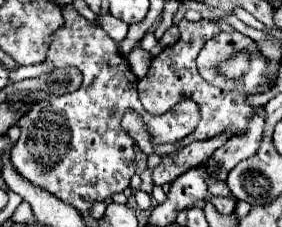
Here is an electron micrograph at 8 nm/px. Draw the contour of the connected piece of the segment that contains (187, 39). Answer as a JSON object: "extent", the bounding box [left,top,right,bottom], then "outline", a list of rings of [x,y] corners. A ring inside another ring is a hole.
{"extent":[138,19,256,157],"outline":[[[182,19],[178,23],[178,29],[180,29],[178,43],[172,47],[166,47],[158,57],[152,59],[148,75],[138,81],[138,93],[140,93],[140,101],[146,109],[146,113],[150,113],[150,115],[164,115],[182,99],[190,99],[200,107],[200,123],[196,125],[192,135],[184,137],[182,141],[170,143],[164,147],[154,147],[154,153],[160,157],[170,155],[172,151],[178,151],[192,141],[206,141],[206,139],[212,139],[212,137],[224,135],[224,133],[228,137],[234,137],[236,133],[244,133],[244,129],[248,129],[248,117],[252,117],[252,113],[256,109],[256,107],[246,103],[246,97],[250,93],[236,93],[236,91],[212,87],[196,71],[196,57],[198,57],[200,49],[204,47],[204,43],[208,39],[212,39],[218,31],[232,29],[232,27],[224,21],[212,21],[212,19],[202,19],[196,23]]]}

